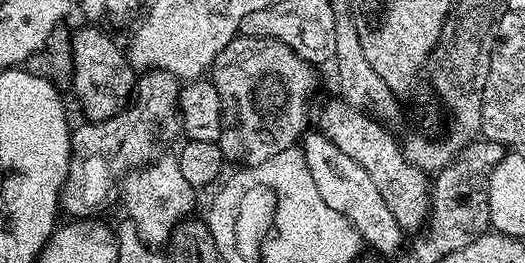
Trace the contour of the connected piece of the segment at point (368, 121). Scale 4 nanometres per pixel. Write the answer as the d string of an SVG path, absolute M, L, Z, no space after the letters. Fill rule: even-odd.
M343 99L336 100L326 103L321 113L320 132L371 175L372 182L379 187L384 202L403 230L424 230L431 212L431 181L425 170L415 167L405 158L399 141L397 145L396 139L384 129L386 126L380 120L354 105L348 105Z

